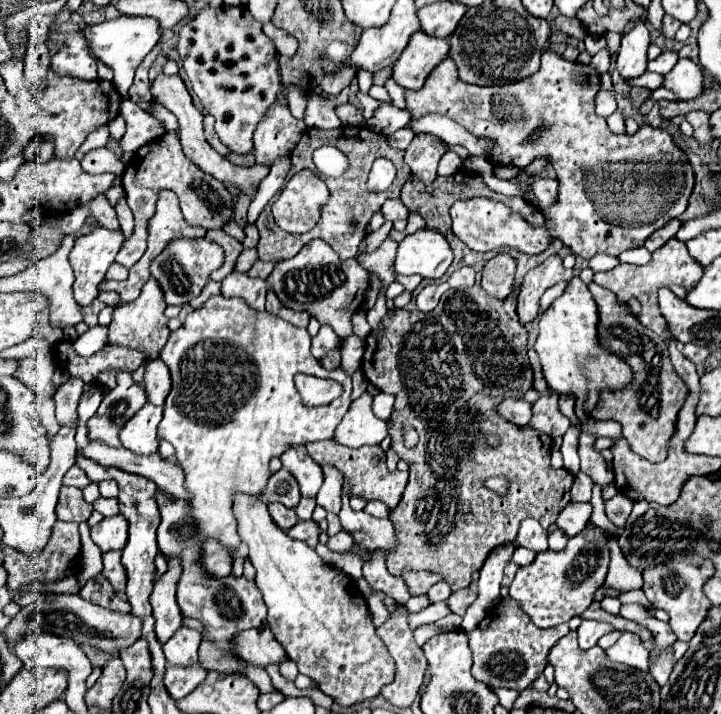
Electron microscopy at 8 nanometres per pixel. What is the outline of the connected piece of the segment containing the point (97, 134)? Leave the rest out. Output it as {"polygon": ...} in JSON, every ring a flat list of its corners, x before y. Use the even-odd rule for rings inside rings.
{"polygon":[[107,125,97,127,95,131,91,131,91,135,87,135,87,141,83,143,83,147,79,149,79,153,77,153,75,157,77,157,77,159,83,159,83,155,85,155,87,151,97,149,97,147,105,147,107,141,109,141,109,129,107,129]]}

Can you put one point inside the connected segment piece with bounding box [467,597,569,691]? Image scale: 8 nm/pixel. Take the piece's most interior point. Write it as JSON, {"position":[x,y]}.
{"position":[509,651]}

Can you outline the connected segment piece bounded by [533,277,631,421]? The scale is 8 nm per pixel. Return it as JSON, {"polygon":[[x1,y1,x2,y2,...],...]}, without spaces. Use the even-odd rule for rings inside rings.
{"polygon":[[573,277,565,293,541,315,539,337,533,345,541,359,547,385,577,399,575,413,581,421,585,421,595,409,601,389,621,389,623,385,631,383,631,367,619,355,609,353,599,345,597,321,597,305,587,285,579,277]]}

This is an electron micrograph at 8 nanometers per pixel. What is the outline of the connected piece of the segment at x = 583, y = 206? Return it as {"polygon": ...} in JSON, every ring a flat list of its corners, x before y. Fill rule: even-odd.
{"polygon":[[545,51,541,55,541,69,531,77,521,79,519,83,495,87,467,85,457,77,455,63,445,57,431,71,423,89,407,91,407,111,413,115,413,119,419,119,427,113,447,115,475,137,485,137,493,141,494,148,489,153,488,160,495,167,513,165,517,169,525,169,529,163,533,163,533,159,545,157,557,173,557,205,543,209,543,227,531,227,519,213,511,211,507,205,485,197,457,201,451,207,451,229,471,251,485,253,499,247,511,247,525,255,539,255,549,247,551,239,561,239,563,245,573,251,573,255,581,255,583,259,591,259,599,251,617,257,625,249,641,247,653,231,661,229,667,221,677,219,687,209,689,195,695,185,695,173,689,165,687,155,677,147,667,131,653,129,647,123,643,123,631,137,625,133,611,133,605,117,597,117,595,113,593,101,599,87,599,73,591,65,573,63,553,51],[539,127,543,131,537,139,533,139,531,133]]}

